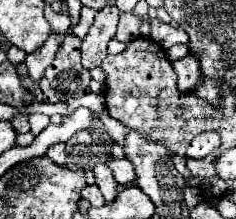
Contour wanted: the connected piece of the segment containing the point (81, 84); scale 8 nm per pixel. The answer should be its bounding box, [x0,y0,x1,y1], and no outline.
[45,35,89,97]

